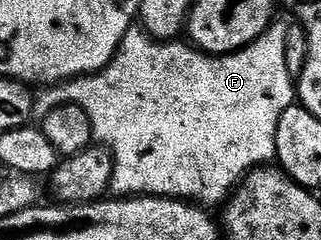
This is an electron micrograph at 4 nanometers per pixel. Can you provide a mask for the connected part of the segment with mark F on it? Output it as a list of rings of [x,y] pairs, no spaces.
[[[272,24],[271,28],[263,36],[258,37],[246,49],[238,49],[235,53],[224,53],[222,55],[208,55],[194,47],[188,47],[186,44],[183,46],[179,45],[180,43],[157,41],[147,34],[146,29],[132,27],[125,35],[125,39],[120,43],[119,50],[115,52],[114,59],[108,63],[106,69],[101,69],[99,72],[86,77],[74,78],[54,87],[40,88],[33,97],[34,116],[39,119],[48,117],[58,105],[73,104],[81,107],[81,111],[85,111],[85,115],[89,115],[92,138],[102,148],[109,150],[111,157],[115,160],[110,192],[116,198],[130,199],[136,195],[146,195],[149,197],[166,197],[168,199],[194,199],[199,203],[207,203],[203,201],[226,202],[236,186],[249,173],[276,160],[275,136],[277,135],[277,123],[281,119],[281,115],[285,115],[288,107],[296,104],[297,101],[297,81],[294,76],[291,78],[291,65],[287,62],[287,29],[279,24]]]

